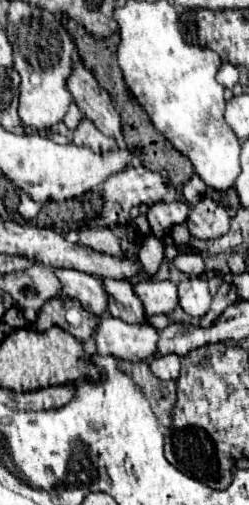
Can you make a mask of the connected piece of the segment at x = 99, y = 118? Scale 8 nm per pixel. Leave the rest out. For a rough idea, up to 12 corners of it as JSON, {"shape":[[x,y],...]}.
{"shape":[[77,59],[67,83],[81,113],[113,139],[121,119],[111,95]]}

